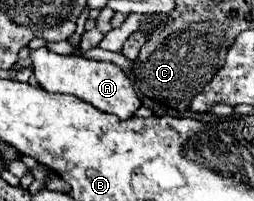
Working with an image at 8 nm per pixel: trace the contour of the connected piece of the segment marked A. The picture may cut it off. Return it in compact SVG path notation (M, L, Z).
M46 47L30 51L32 71L42 89L48 93L68 93L74 95L104 113L114 113L120 119L128 119L140 107L140 99L128 79L128 75L114 63L94 61L82 55L58 55Z

